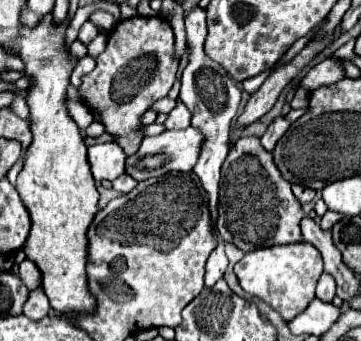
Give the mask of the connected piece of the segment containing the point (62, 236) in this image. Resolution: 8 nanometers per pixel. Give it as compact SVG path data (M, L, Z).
M48 16L38 28L30 28L30 32L22 32L22 40L18 40L18 54L26 62L26 76L34 80L32 88L28 90L28 106L30 106L30 128L32 128L32 144L26 150L26 162L22 172L18 174L16 188L32 216L32 230L24 244L24 252L28 260L32 260L42 272L42 290L50 300L50 306L64 314L66 318L76 314L92 314L96 310L96 298L88 290L88 276L86 276L86 262L88 262L88 228L98 212L98 190L92 178L92 172L86 164L86 144L80 134L76 122L68 116L66 110L66 86L70 84L72 68L76 66L76 58L70 58L68 48L64 44L64 32L68 22L62 26L52 24L52 16Z

